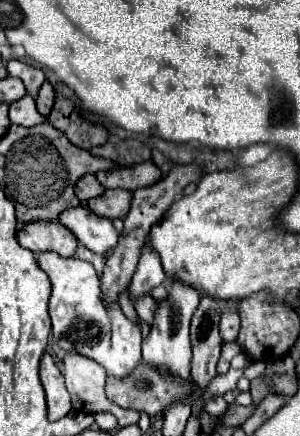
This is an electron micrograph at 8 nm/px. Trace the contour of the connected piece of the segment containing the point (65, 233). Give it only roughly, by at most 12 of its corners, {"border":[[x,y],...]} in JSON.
{"border":[[56,220],[26,224],[20,246],[74,256],[78,240]]}

